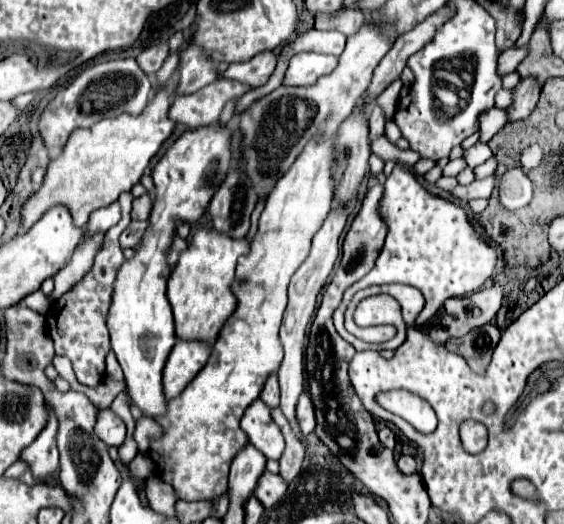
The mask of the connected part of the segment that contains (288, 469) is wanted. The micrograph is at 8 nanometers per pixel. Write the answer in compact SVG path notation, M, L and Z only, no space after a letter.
M278 407L272 409L272 419L274 423L282 429L282 435L286 439L286 449L280 457L280 475L286 479L286 481L292 481L298 473L300 473L300 467L302 467L302 461L304 461L304 447L300 445L300 441L294 437L286 417L282 415L282 411Z

